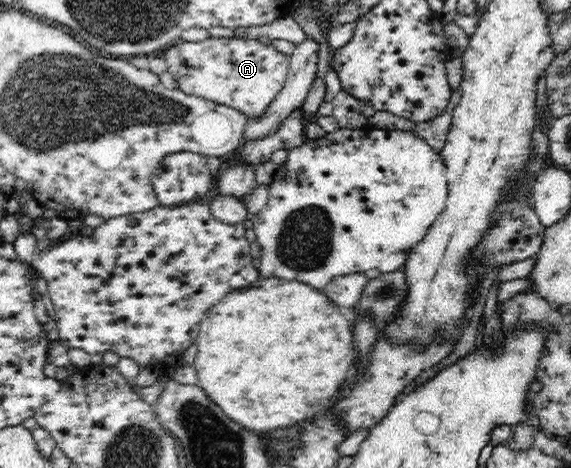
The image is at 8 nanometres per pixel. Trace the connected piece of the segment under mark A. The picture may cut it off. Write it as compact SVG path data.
M209 37L201 42L180 41L165 49L161 56L168 65L168 72L173 75L179 89L187 95L205 98L214 103L229 106L246 115L248 120L259 120L269 110L273 99L283 90L289 76L291 58L281 54L273 45L266 45L259 40L244 38Z

